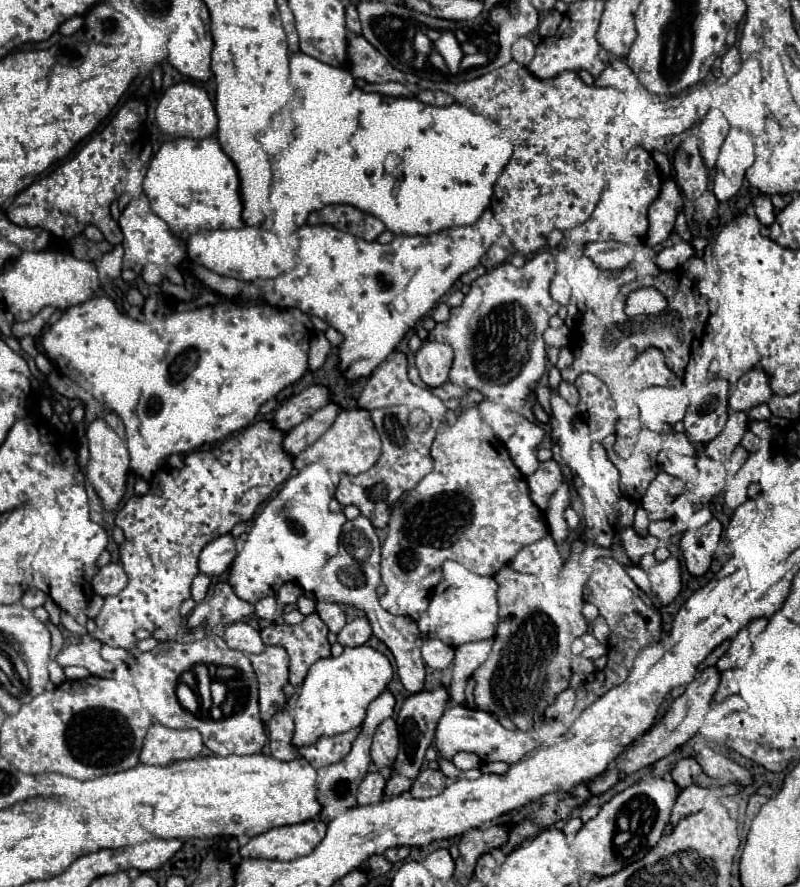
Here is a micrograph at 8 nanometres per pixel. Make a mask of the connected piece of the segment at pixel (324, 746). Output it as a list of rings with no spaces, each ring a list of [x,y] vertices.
[[[353,728],[349,732],[343,732],[343,734],[337,734],[337,736],[331,736],[331,738],[323,736],[315,744],[301,746],[299,756],[305,758],[315,770],[327,768],[327,766],[343,760],[349,754],[351,744],[353,744],[353,740],[357,738],[359,732],[361,732],[361,728]]]

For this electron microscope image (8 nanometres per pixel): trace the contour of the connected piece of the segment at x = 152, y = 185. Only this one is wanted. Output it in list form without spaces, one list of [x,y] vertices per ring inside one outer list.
[[[215,136],[203,140],[173,138],[171,142],[165,142],[148,164],[143,192],[151,202],[151,210],[183,240],[199,230],[245,226],[241,218],[243,202],[239,194],[239,174]]]

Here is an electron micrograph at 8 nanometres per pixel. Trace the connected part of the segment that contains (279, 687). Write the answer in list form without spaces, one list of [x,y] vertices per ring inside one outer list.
[[[267,646],[261,654],[251,654],[249,660],[259,680],[259,716],[269,722],[287,702],[283,686],[289,682],[289,658],[281,646]]]

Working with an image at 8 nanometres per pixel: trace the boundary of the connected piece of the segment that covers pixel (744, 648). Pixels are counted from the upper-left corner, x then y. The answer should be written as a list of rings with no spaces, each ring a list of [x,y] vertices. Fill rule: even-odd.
[[[743,628],[731,642],[729,650],[719,658],[717,662],[717,668],[723,672],[723,670],[729,670],[729,668],[743,668],[747,658],[751,656],[751,640],[749,640],[749,634],[747,634],[747,628]]]

